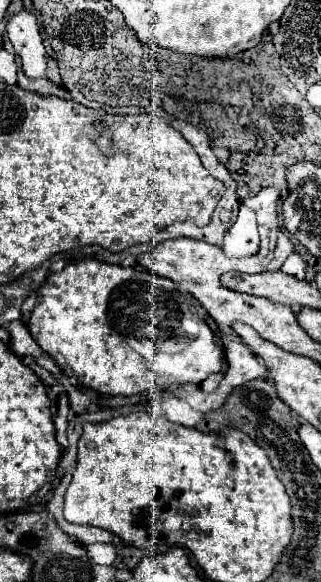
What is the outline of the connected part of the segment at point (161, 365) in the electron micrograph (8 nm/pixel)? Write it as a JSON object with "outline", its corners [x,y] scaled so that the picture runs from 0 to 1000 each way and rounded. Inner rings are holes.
{"outline":[[[268,445],[268,448],[243,448],[243,452],[212,452],[187,469],[156,469],[143,476],[137,490],[118,497],[118,503],[125,503],[118,521],[100,531],[93,552],[87,552],[87,565],[106,579],[106,586],[131,596],[137,607],[150,607],[187,627],[187,634],[212,648],[249,651],[249,662],[262,662],[262,665],[274,665],[299,675],[424,679],[424,675],[449,675],[449,672],[467,672],[467,668],[542,668],[542,665],[561,665],[573,658],[611,658],[617,662],[654,641],[692,637],[692,596],[673,589],[673,576],[660,572],[660,565],[636,552],[636,538],[617,534],[617,527],[604,524],[592,507],[561,503],[530,479],[480,473],[474,466],[424,466],[417,459],[380,459],[380,455],[318,452],[305,445]]]}

